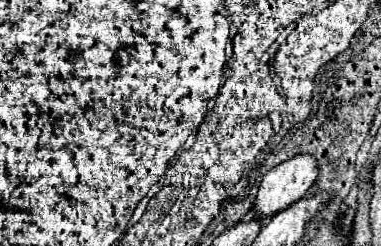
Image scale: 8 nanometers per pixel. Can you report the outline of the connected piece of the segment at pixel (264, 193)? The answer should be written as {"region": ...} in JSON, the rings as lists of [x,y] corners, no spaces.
{"region":[[[298,154],[272,168],[260,184],[254,208],[256,216],[266,218],[300,200],[318,178],[318,160],[310,154]]]}

